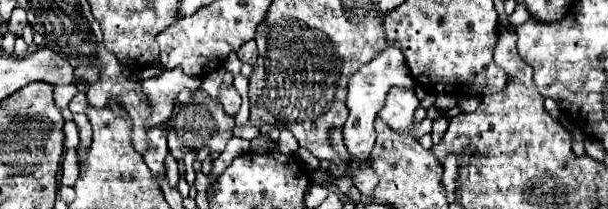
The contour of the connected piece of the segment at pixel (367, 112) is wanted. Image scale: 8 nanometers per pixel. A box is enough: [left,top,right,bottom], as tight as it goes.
[344,45,414,159]

